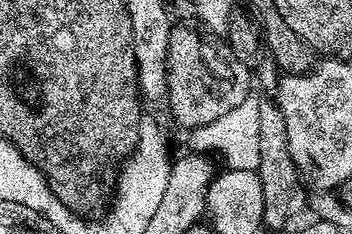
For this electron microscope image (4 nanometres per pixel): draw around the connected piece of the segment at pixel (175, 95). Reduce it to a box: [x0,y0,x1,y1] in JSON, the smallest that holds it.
[165,24,252,129]

